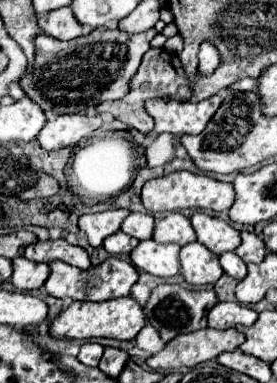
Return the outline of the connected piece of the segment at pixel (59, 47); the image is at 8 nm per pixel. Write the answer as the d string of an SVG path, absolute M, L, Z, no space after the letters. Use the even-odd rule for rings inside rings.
M106 29L106 61L102 59L102 45L92 47L90 55L82 55L82 39L72 41L58 41L48 35L38 35L34 39L36 45L36 57L34 57L34 69L30 69L26 75L22 75L20 85L34 103L40 105L44 113L74 113L80 107L96 107L102 101L122 99L130 91L130 81L134 73L138 71L142 55L150 49L150 41L156 35L156 29L148 29L144 33L128 35L118 29ZM80 53L80 57L86 59L62 59L66 55Z

